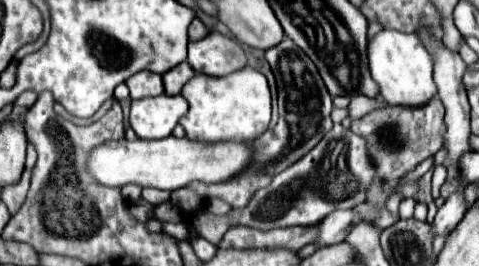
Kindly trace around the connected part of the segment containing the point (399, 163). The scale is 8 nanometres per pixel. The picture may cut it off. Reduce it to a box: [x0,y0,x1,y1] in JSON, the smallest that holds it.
[352,99,444,229]

